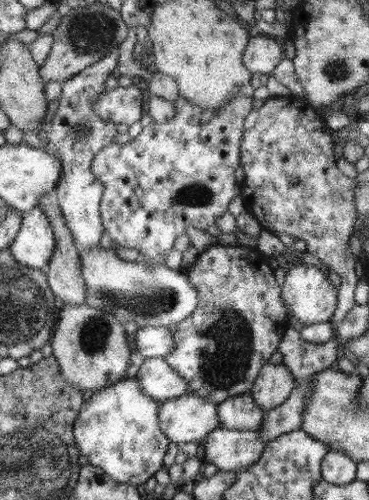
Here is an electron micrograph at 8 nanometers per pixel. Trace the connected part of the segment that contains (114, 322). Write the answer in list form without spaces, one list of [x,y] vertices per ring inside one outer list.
[[[64,304],[60,321],[49,341],[53,357],[59,363],[60,374],[83,392],[98,392],[124,380],[132,354],[127,331],[110,312],[87,305]]]

